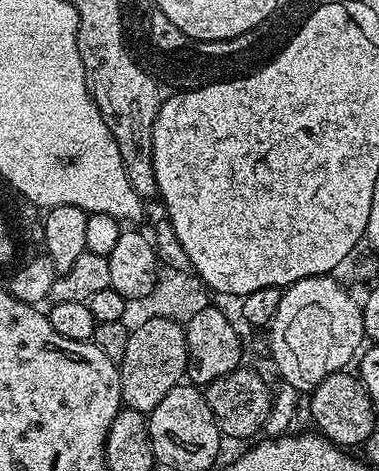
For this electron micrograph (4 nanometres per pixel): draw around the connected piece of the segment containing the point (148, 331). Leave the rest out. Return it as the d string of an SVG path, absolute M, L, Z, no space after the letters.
M156 316L130 331L124 358L118 362L122 403L137 412L149 413L168 391L181 383L187 364L185 327L172 319Z

